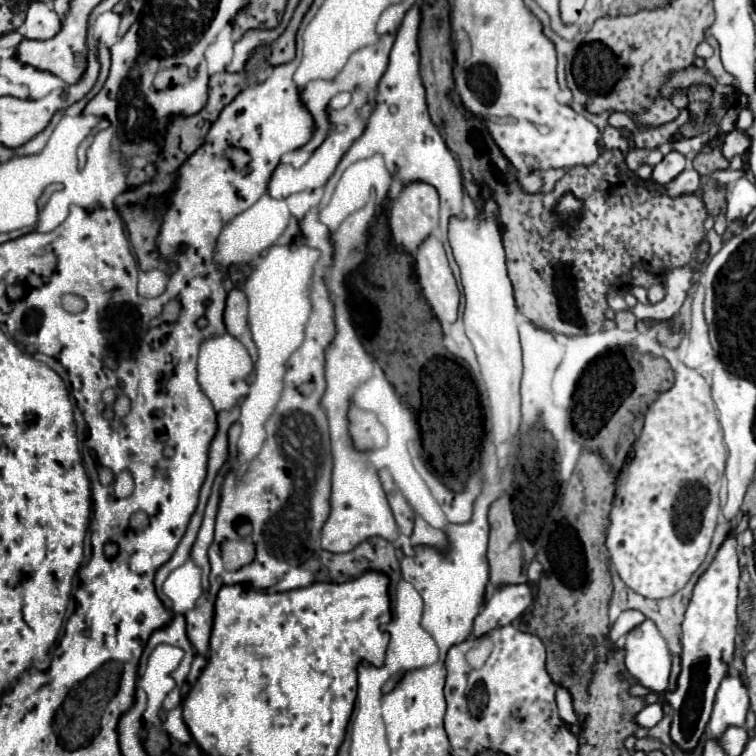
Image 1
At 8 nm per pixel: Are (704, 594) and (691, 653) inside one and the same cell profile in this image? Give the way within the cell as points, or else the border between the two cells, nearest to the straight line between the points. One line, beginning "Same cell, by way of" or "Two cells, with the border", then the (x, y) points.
Same cell, by way of (698, 633)

